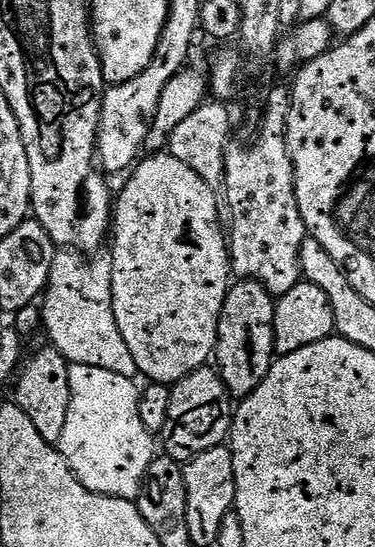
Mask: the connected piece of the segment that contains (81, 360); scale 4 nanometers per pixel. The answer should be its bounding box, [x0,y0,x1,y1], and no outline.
[40,251,138,376]

